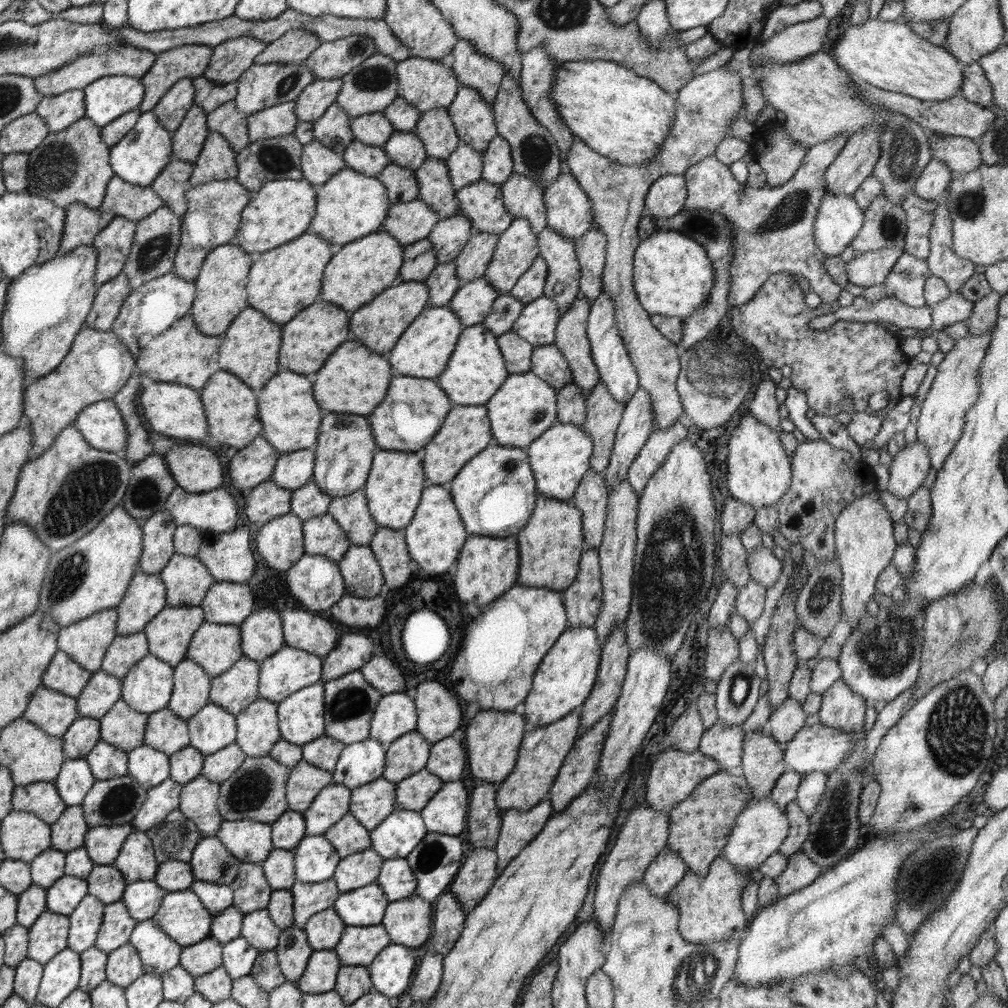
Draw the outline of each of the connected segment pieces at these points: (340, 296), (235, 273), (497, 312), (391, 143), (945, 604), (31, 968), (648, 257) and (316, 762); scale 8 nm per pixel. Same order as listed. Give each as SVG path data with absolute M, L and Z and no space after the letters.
M381 230L337 247L325 266L319 300L331 302L350 313L358 310L399 281L399 270L404 262L403 247L391 234Z
M234 241L217 246L206 255L199 275L194 280L196 294L188 312L202 334L224 336L232 320L249 306L246 284L251 264L249 253Z
M500 295L496 298L491 313L481 322L494 336L511 330L514 321L521 315L525 304L512 295Z
M395 131L383 145L391 163L416 170L427 158L426 147L415 132Z
M974 584L966 594L955 591L929 603L925 609L921 669L915 682L914 701L923 698L936 685L970 670L978 658L985 657L986 651L998 640L1003 607L994 589L978 584Z
M26 957L15 967L14 993L29 1004L34 1004L43 975L44 964Z
M656 226L653 235L641 240L633 260L633 285L648 314L689 317L706 302L714 282L714 269L706 249L678 231Z
M324 734L301 746L302 758L322 770L334 772L340 753L345 746L343 742Z

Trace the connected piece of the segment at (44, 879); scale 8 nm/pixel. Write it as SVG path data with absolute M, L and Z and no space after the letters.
M52 847L43 850L32 862L31 879L42 888L50 888L64 875L66 855Z

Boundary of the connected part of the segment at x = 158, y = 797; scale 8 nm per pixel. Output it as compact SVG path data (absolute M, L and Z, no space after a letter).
M168 777L158 786L148 789L144 804L130 822L133 828L146 831L178 809L181 788L182 785Z

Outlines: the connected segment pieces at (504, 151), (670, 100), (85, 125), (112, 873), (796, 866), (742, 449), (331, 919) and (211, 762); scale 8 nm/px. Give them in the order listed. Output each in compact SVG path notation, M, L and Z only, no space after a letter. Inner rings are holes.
M497 135L482 154L481 178L490 184L502 184L513 174L513 158L510 143Z
M604 59L563 61L550 99L566 127L598 154L622 166L644 166L660 152L676 118L676 97L648 78Z
M88 117L68 126L62 133L49 133L46 139L28 154L28 186L23 190L44 199L50 199L56 207L66 210L74 202L97 210L104 201L112 170L110 150L101 138L101 128Z
M94 863L90 874L85 878L88 894L95 896L106 905L121 900L126 888L125 878L118 867Z
M800 850L789 856L786 868L777 876L779 897L785 897L805 886L822 874L818 866L804 851Z
M749 412L741 417L728 441L727 486L732 497L755 509L776 506L791 483L791 458L784 451L779 434Z
M332 907L313 914L303 929L314 951L330 950L338 944L345 924Z
M234 742L217 750L214 754L205 755L201 775L210 782L224 782L241 767L246 757Z

